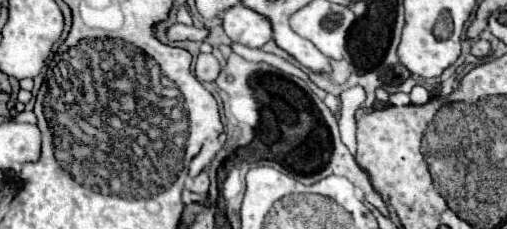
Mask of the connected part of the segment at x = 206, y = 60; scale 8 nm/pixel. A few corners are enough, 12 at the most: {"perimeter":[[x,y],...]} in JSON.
{"perimeter":[[213,55],[197,57],[195,75],[199,81],[213,83],[221,67]]}

